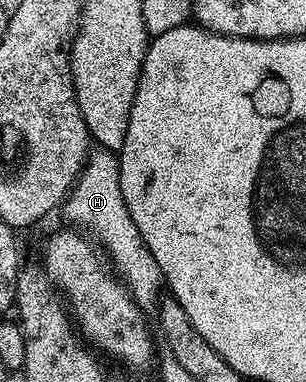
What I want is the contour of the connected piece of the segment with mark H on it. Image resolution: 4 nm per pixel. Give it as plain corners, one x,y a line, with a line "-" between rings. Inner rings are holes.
91,150
60,211
61,214
66,214
66,219
70,222
67,224
89,233
97,240
102,250
110,256
118,278
125,283
139,307
149,309
159,302
158,290
163,290
164,287
160,265
156,265
156,257
152,257
148,245
144,245
144,237
140,237
140,229
136,229
136,221
132,221
128,205
124,205
124,193
120,193
118,155
115,152

